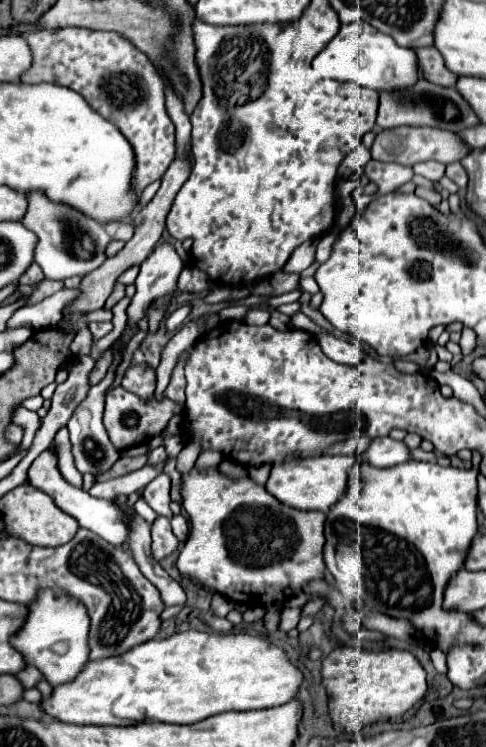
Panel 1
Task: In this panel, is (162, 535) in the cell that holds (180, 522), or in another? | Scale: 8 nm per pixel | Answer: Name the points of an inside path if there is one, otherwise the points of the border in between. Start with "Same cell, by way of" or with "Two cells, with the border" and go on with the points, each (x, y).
Two cells, with the border (171, 519), (172, 532), (177, 536), (177, 539), (182, 543)

